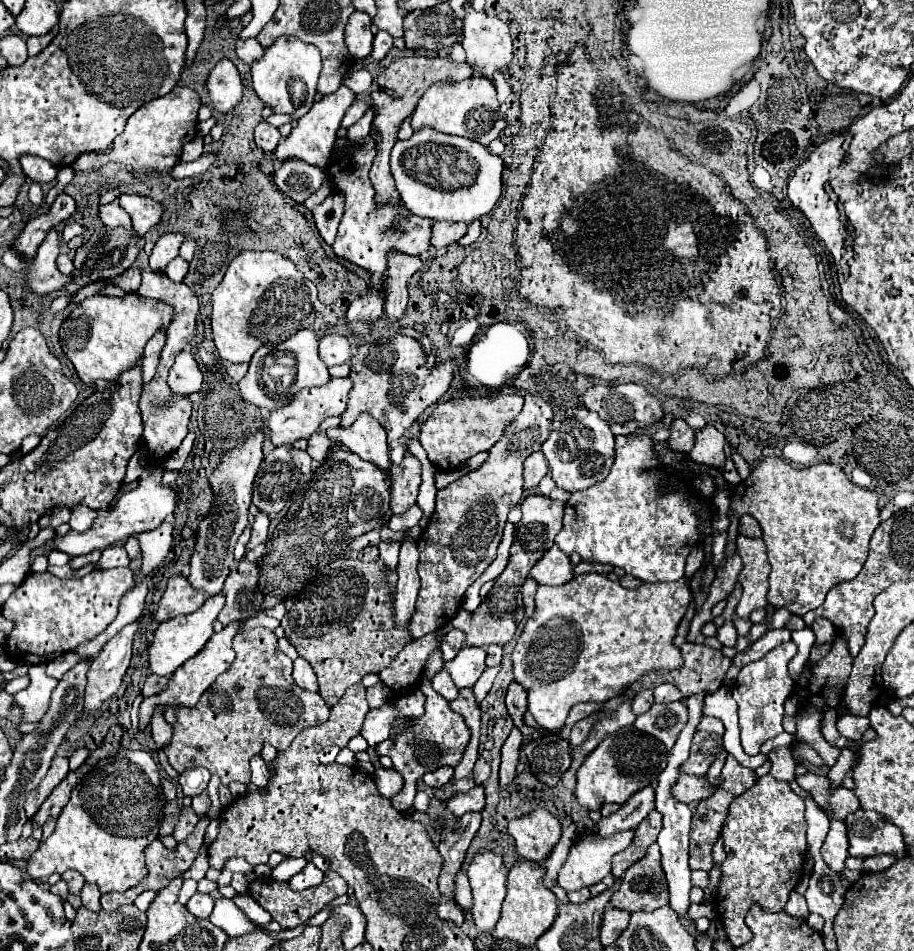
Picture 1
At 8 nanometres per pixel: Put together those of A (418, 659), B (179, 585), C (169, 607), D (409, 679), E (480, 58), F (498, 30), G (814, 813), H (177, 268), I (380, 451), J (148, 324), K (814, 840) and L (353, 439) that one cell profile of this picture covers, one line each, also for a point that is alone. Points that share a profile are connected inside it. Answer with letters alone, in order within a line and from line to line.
A D
B C
E F
G K
H
I L
J

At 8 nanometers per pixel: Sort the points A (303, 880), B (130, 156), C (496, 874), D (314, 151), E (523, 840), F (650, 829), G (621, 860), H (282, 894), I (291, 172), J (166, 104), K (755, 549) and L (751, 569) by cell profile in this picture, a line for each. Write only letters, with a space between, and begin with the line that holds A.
A
B J
C
D
E
F G
H
I
K L

